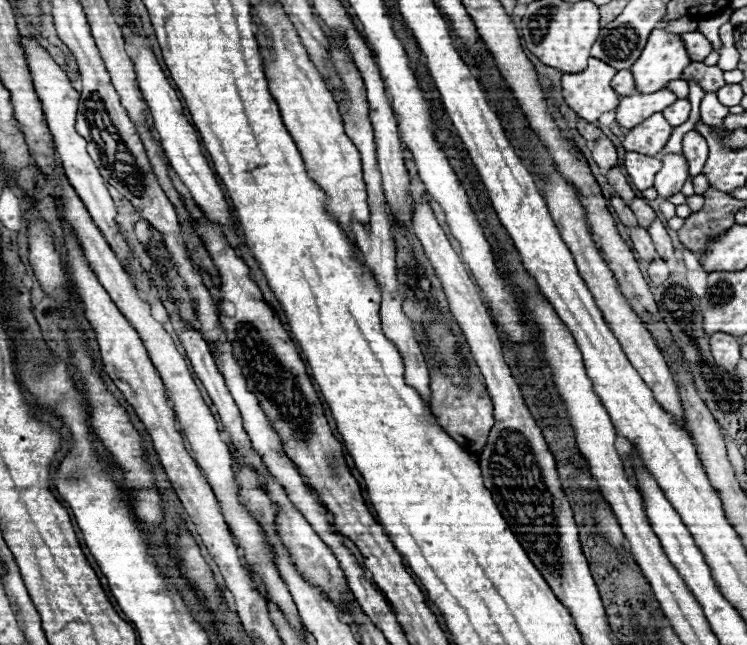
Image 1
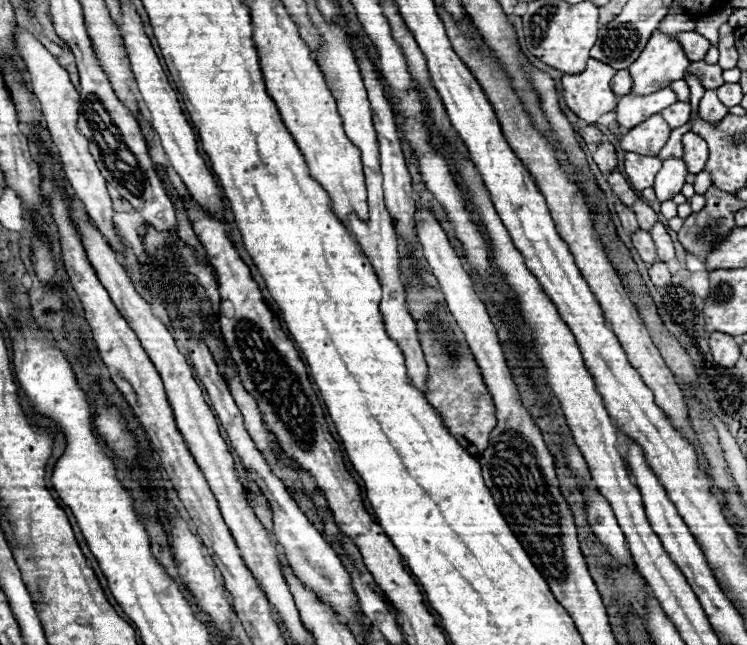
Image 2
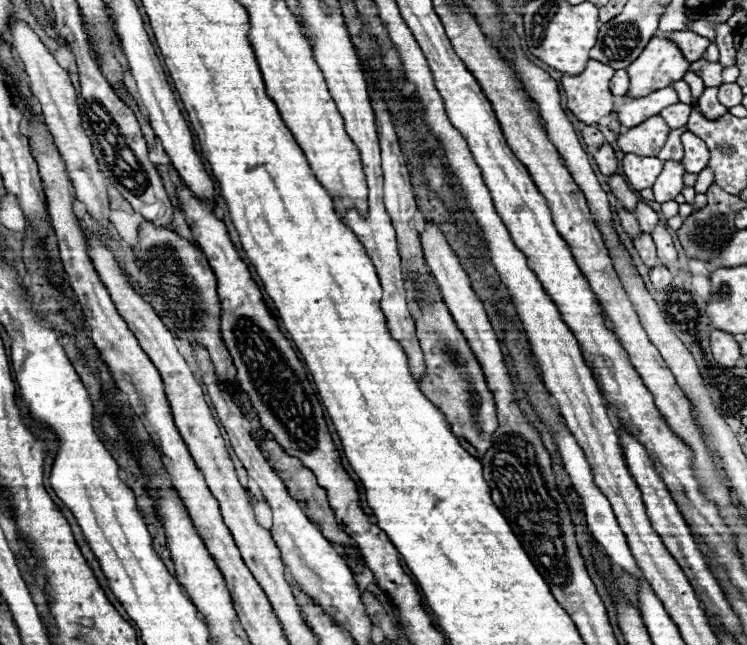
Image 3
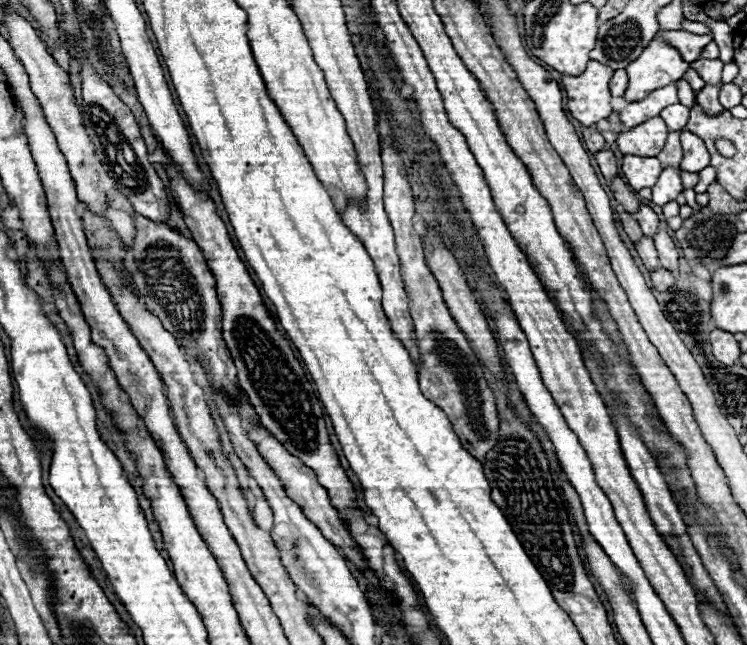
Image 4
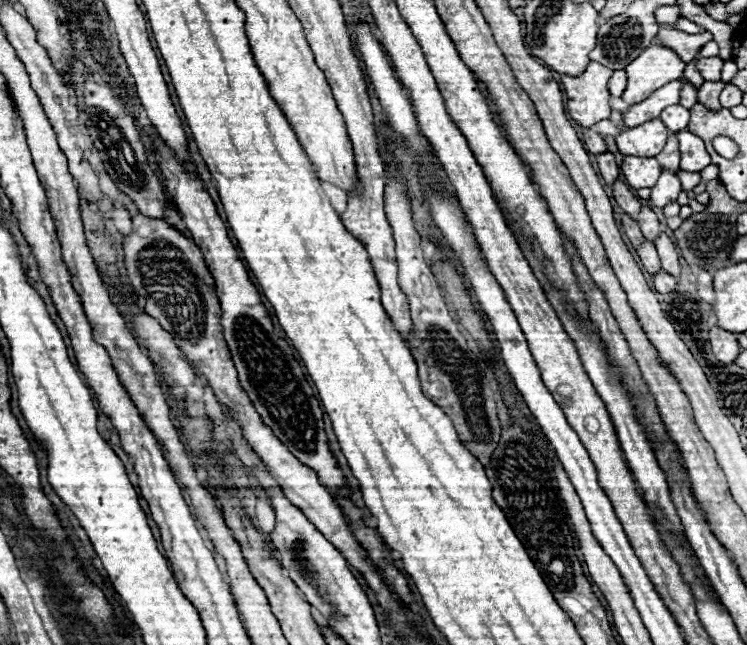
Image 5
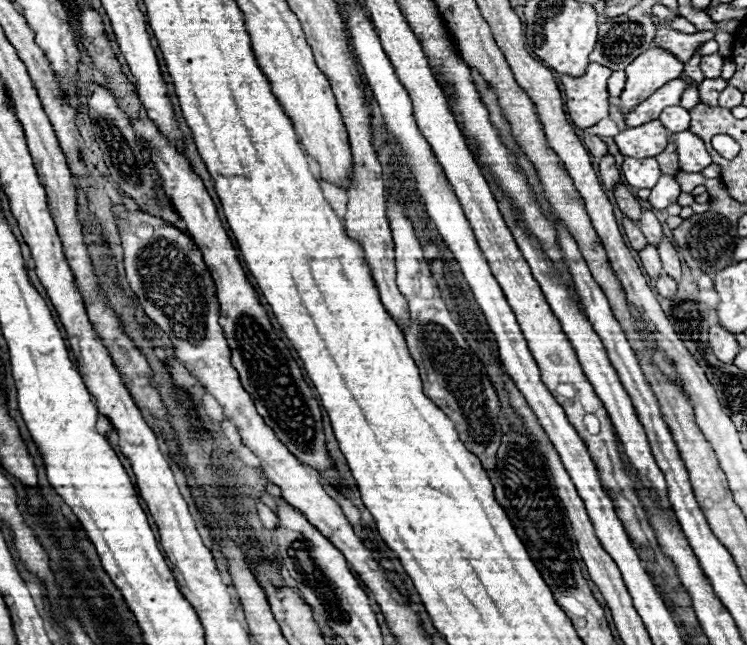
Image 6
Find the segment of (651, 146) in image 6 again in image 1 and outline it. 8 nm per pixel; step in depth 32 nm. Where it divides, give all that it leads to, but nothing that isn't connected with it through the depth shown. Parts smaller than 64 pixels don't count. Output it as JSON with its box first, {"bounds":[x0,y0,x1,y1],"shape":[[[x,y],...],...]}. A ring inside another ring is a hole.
{"bounds":[622,114,672,156],"shape":[[[652,114],[648,120],[644,120],[642,124],[634,126],[622,140],[624,150],[628,152],[640,152],[646,156],[656,156],[668,142],[672,134],[672,126],[664,120],[664,116]]]}

